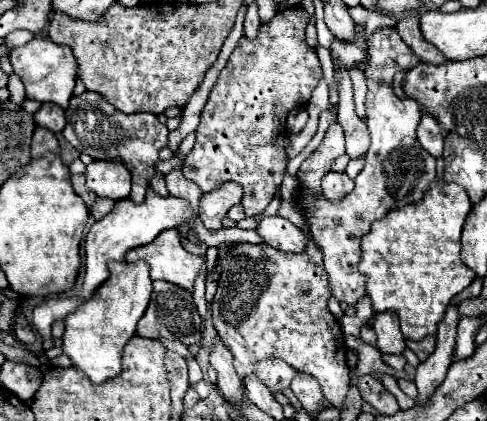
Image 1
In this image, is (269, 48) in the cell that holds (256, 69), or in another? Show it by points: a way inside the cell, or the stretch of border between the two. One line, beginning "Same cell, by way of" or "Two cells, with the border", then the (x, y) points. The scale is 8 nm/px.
Same cell, by way of (266, 60)

